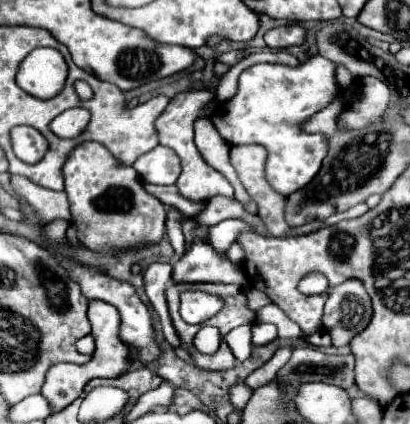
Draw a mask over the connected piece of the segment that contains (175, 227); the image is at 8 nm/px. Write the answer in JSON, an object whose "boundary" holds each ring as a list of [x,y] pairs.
{"boundary":[[[168,206],[168,220],[166,220],[166,234],[174,246],[174,252],[176,256],[182,256],[184,254],[184,236],[182,236],[182,218],[184,214],[174,208],[174,206]]]}

